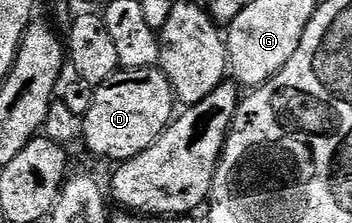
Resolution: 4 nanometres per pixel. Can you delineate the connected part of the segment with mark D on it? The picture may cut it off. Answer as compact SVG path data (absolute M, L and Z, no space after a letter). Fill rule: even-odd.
M159 67L120 68L109 80L95 85L90 108L82 115L82 143L96 156L120 156L129 158L146 150L162 134L174 119L174 93L172 84Z

